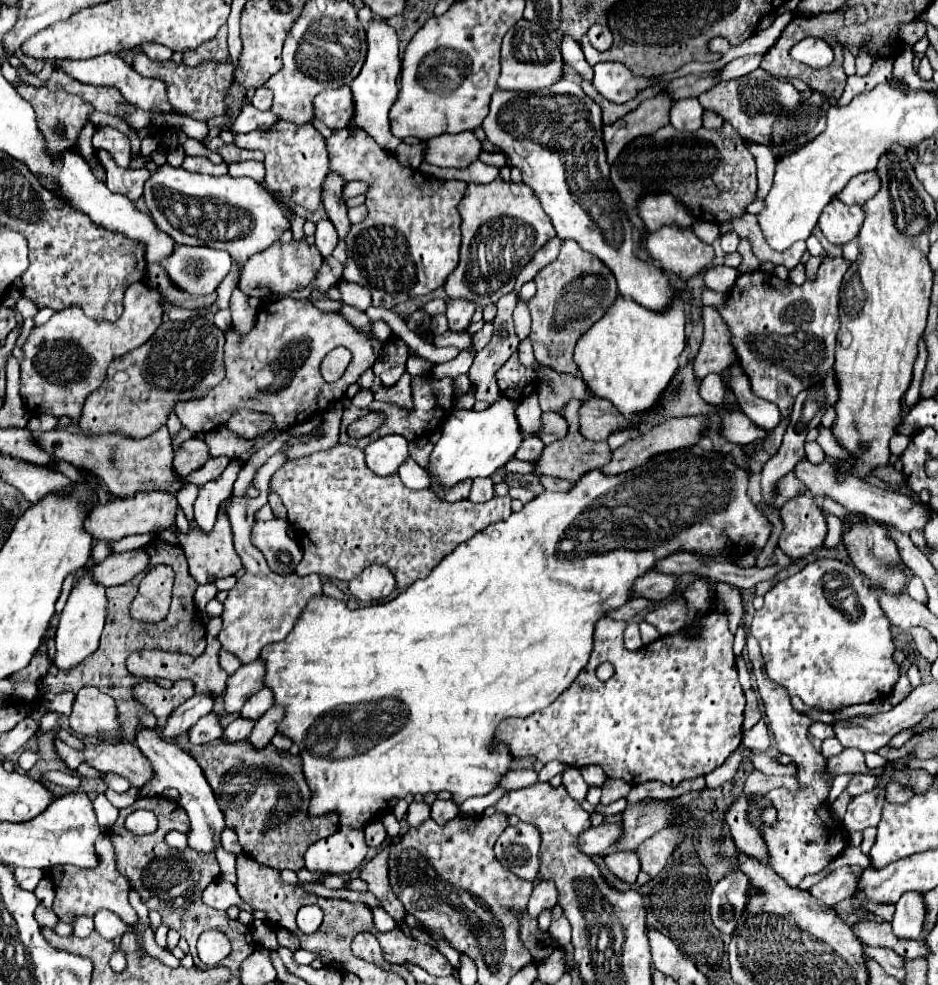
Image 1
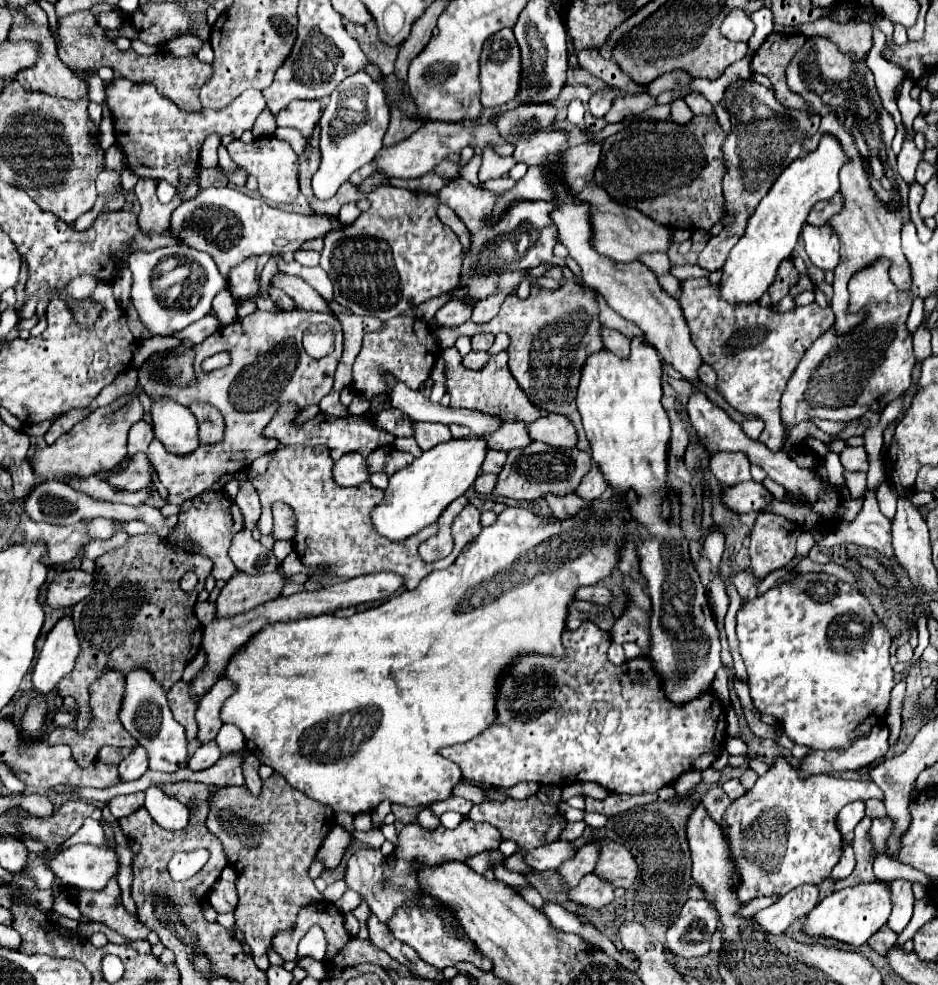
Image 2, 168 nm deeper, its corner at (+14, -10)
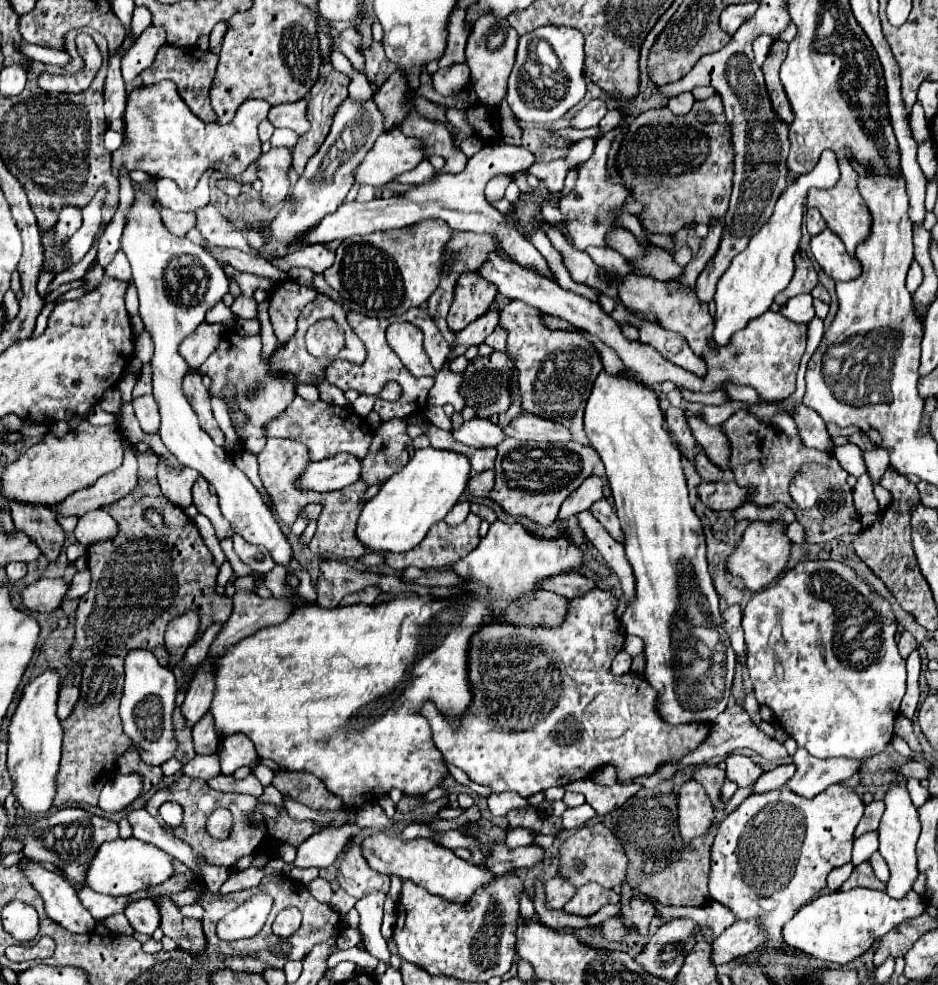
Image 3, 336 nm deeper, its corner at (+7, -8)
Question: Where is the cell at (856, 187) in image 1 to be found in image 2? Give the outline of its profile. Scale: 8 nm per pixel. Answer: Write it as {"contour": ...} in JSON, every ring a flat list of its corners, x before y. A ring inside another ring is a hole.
{"contour":[[836,193,832,199,826,199,826,201,820,201,814,205,814,209,808,215,808,223,824,225,824,223,828,223,828,219,832,215,838,215,842,211,842,207,844,207,844,197,840,193]]}

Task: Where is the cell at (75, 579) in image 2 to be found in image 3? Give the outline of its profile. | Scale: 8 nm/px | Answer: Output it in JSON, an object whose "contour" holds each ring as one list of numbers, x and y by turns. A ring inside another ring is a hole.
{"contour":[[39,579,21,593,21,607,31,611,55,611,69,585,63,579]]}

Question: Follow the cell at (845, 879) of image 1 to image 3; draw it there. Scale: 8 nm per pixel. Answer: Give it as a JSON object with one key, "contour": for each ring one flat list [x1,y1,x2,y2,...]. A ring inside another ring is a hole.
{"contour":[[735,921,711,943,711,963,715,967,731,963,763,943,763,933,755,921]]}

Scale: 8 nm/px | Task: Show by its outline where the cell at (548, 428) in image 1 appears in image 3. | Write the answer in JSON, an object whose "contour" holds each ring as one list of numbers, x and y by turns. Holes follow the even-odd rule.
{"contour":[[469,419,457,431,453,431,453,437,463,445,471,445,479,449,495,447,505,439,503,429,499,425,493,425,489,419]]}

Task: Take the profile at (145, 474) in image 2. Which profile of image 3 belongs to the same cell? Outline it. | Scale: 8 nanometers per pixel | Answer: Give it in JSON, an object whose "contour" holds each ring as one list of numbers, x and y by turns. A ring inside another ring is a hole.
{"contour":[[127,449,125,461,119,469,99,477,95,485,71,493,65,501,55,505,55,511,63,513,65,517,71,517,71,515,83,517,93,509,119,501,119,497,129,495,135,487,137,487,137,459,133,449]]}

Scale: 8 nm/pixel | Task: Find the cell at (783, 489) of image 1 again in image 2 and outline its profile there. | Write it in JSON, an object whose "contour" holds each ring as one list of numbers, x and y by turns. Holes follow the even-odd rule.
{"contour":[[746,481,734,487,728,487,722,493,722,501,736,513,750,513,750,511,764,511,772,503,772,495,762,483]]}

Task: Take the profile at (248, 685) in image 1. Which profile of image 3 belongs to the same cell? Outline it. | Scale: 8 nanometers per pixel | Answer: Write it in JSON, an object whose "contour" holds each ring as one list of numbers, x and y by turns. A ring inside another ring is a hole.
{"contour":[[207,713,195,727,193,727,193,745,197,755,213,755,219,747,219,737,213,727,213,717]]}

